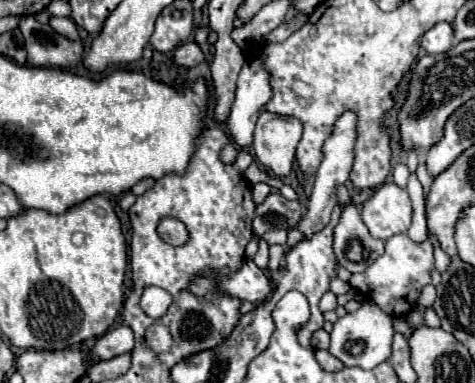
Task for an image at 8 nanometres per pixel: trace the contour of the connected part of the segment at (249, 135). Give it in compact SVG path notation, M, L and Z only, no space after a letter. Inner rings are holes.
M249 60L239 74L235 102L227 120L231 140L237 144L237 148L251 148L257 116L269 98L269 74L263 70L259 60Z

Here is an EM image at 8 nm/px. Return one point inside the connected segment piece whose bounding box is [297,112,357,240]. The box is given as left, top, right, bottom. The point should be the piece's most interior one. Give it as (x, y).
(338, 151)

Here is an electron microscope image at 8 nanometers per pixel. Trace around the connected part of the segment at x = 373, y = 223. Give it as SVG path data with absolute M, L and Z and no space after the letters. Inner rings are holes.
M387 182L363 204L361 216L373 238L389 240L391 236L409 230L413 216L411 198L403 188Z

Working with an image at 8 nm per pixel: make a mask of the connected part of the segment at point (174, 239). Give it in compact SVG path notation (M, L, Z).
M165 218L161 220L159 224L159 236L173 244L173 246L179 246L183 242L187 242L187 228L179 222L179 220L173 220L173 218Z

